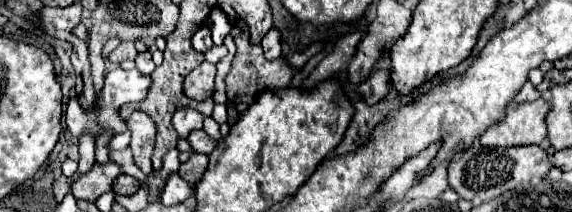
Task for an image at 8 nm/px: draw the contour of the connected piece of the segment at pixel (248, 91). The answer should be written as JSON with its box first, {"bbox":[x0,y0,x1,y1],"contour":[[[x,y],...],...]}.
{"bbox":[226,33,298,103],"contour":[[[242,33],[238,37],[234,37],[234,43],[236,43],[236,57],[232,61],[232,69],[230,73],[226,75],[226,97],[228,97],[228,103],[252,103],[254,97],[264,91],[264,89],[272,89],[272,87],[288,87],[292,77],[298,73],[296,67],[292,67],[286,59],[278,57],[274,61],[268,61],[264,57],[264,49],[260,45],[250,45],[248,43],[248,37]]]}

